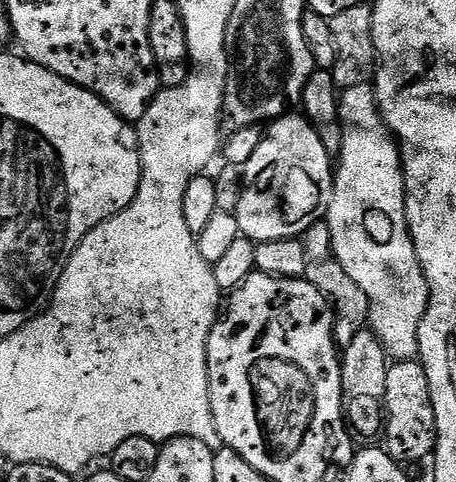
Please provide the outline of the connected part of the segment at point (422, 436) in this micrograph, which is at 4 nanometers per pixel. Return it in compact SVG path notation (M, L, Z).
M418 360L395 361L385 379L385 448L400 463L423 461L435 451L435 416L429 391L429 379Z

